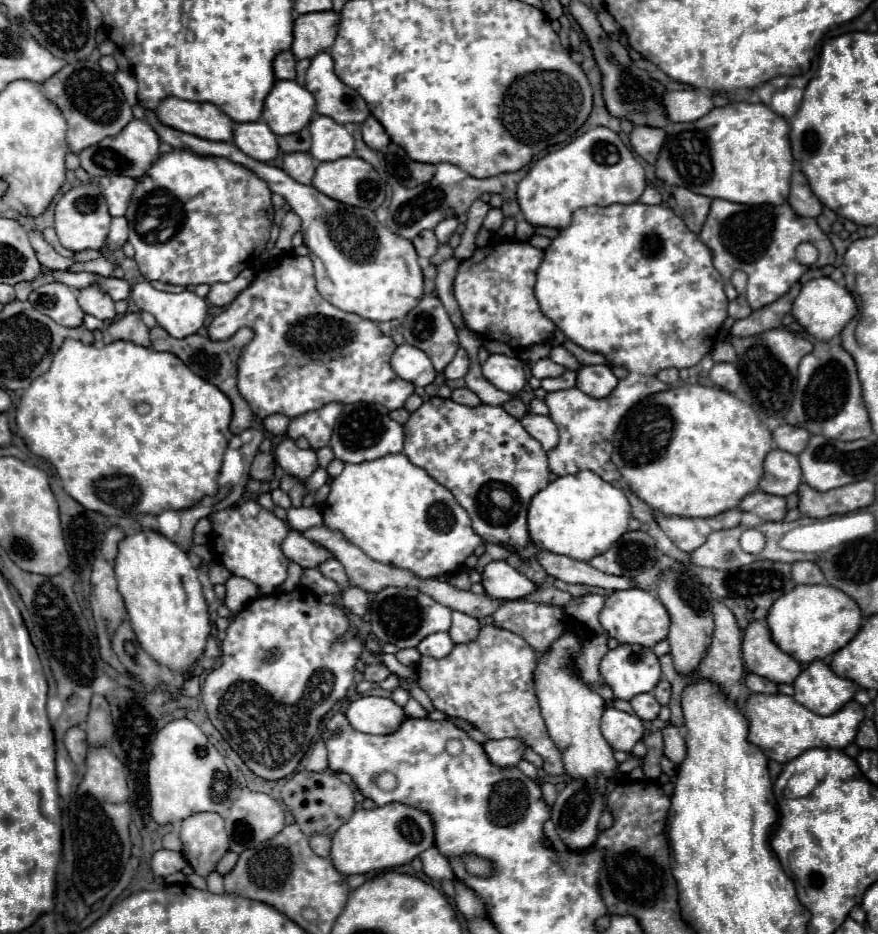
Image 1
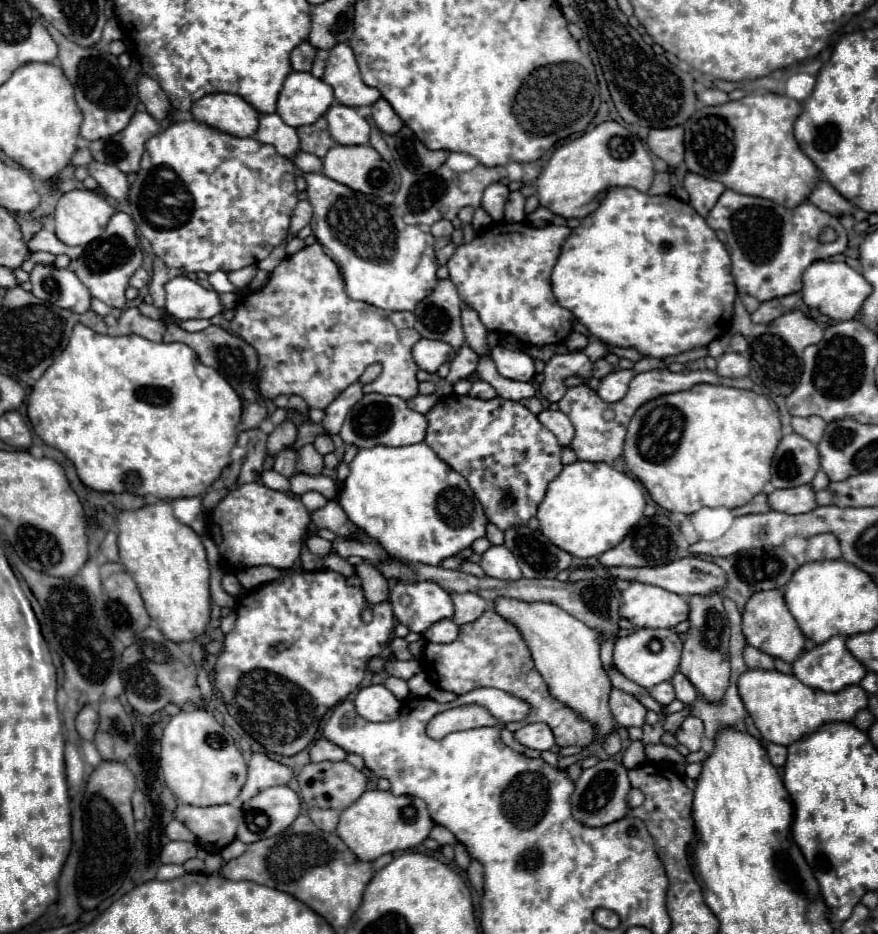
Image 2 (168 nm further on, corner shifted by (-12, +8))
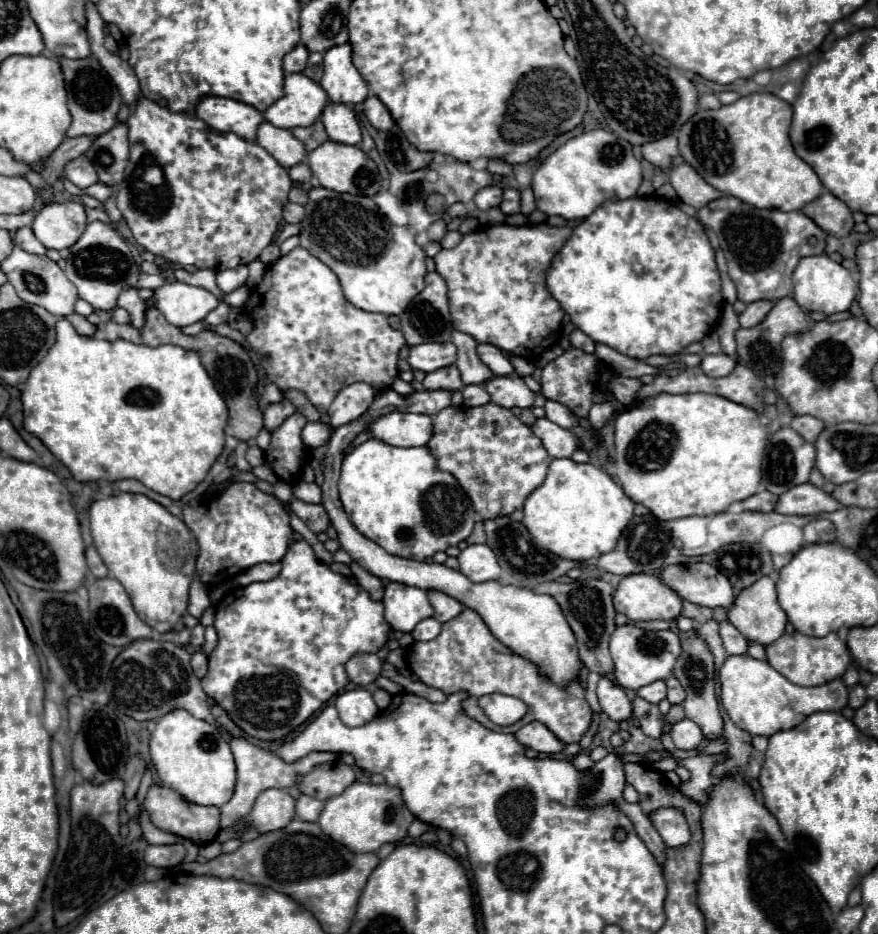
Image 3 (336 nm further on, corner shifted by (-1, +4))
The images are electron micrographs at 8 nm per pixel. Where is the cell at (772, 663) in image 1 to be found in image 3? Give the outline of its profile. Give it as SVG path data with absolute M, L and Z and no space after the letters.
M764 576L764 578L758 578L752 586L744 588L730 614L728 614L728 620L748 638L748 640L754 640L754 642L760 642L762 646L766 646L768 642L774 642L782 632L784 632L784 626L786 626L786 612L780 608L778 604L778 594L776 594L776 584L770 576Z

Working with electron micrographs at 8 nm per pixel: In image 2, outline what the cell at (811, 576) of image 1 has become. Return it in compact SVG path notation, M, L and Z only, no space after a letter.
M817 534L809 540L805 552L807 562L823 562L823 560L839 560L839 558L841 558L841 550L833 534Z

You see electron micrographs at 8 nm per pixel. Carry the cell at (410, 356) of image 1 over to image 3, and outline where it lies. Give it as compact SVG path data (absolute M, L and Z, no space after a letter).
M426 342L410 348L408 364L412 370L434 372L456 362L456 346L452 342Z

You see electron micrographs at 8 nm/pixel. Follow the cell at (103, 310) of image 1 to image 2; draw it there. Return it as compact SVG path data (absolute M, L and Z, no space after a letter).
M117 212L111 218L111 222L107 224L107 230L85 248L85 252L79 260L75 260L73 270L79 276L79 280L89 288L93 298L105 302L111 308L121 310L127 304L125 290L127 290L129 278L141 266L141 262L143 262L143 254L141 254L141 248L137 244L135 222L129 214Z

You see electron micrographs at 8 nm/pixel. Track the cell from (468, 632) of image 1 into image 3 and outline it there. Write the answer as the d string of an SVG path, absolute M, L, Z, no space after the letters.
M428 590L426 594L428 594L428 600L434 608L434 618L438 622L448 622L456 614L460 614L460 610L464 610L464 606L460 602L456 602L456 598L452 598L440 590Z

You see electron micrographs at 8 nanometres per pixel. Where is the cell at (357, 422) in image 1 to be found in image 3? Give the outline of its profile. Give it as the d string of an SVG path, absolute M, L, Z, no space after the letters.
M390 412L372 422L366 432L392 446L426 446L432 438L432 416Z

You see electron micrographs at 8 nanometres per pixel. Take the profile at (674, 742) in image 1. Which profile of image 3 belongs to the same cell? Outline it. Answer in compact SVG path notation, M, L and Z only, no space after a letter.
M688 718L676 722L670 728L670 736L674 740L674 746L680 748L680 750L696 750L700 746L700 742L704 740L700 728Z

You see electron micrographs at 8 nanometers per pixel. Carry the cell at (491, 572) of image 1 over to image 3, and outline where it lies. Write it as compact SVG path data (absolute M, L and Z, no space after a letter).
M472 544L458 554L460 572L472 582L488 582L500 578L500 566L486 544Z

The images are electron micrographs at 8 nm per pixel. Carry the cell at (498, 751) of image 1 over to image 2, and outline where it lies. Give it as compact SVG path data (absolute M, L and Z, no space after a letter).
M527 724L515 732L515 740L527 748L533 748L539 752L551 750L555 746L555 738L553 738L551 728L547 724L541 724L541 726L539 724Z

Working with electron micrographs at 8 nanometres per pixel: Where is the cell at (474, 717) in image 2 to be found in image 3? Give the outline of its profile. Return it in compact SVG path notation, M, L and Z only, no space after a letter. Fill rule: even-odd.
M464 608L456 618L442 624L442 632L430 642L414 642L408 652L410 670L428 686L442 690L444 694L452 692L468 692L470 698L466 702L466 710L486 728L496 732L516 732L520 726L538 720L544 722L564 744L580 742L592 722L592 710L586 700L582 700L582 684L580 676L570 680L566 686L558 686L548 680L534 662L514 654L508 646L504 646L498 638L492 636L484 620L472 610ZM484 694L508 694L518 696L526 706L526 716L512 726L498 726L490 722L478 706L478 698Z

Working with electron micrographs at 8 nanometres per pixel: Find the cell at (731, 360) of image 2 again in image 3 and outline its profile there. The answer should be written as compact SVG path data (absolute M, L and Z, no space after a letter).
M706 354L702 356L702 362L700 362L702 372L712 378L728 376L732 372L732 366L736 366L736 360L726 354Z

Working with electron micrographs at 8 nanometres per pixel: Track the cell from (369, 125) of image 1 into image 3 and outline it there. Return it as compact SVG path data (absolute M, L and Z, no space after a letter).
M368 96L364 100L364 114L376 130L390 130L394 126L394 118L392 118L390 110L376 96Z

